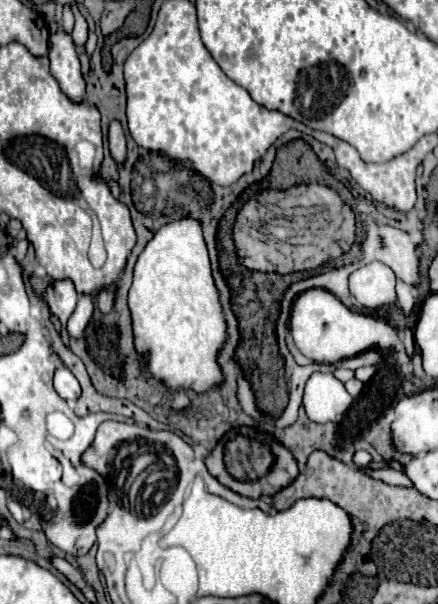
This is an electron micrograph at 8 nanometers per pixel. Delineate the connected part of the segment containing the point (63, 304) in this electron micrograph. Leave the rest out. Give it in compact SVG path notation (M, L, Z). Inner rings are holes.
M68 279L56 281L48 287L48 305L50 305L50 311L62 321L61 337L67 347L70 347L70 342L66 323L76 307L76 301L78 301L78 295L74 291L74 285Z

